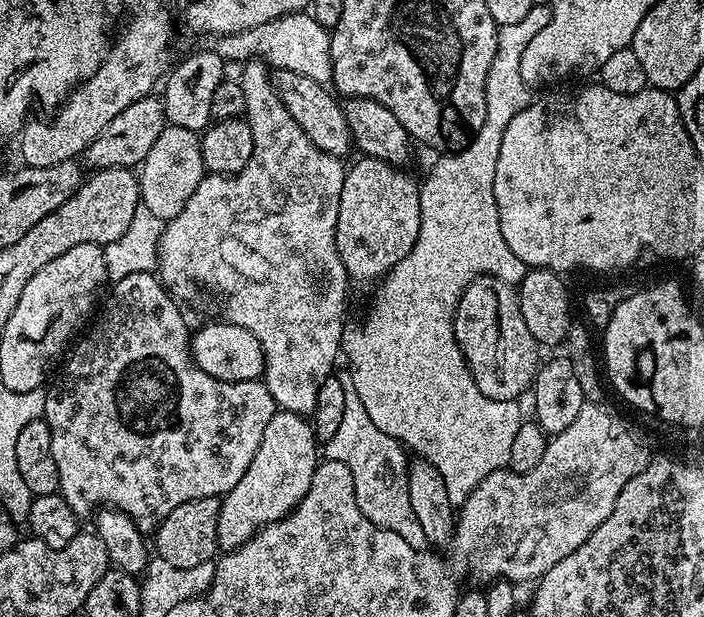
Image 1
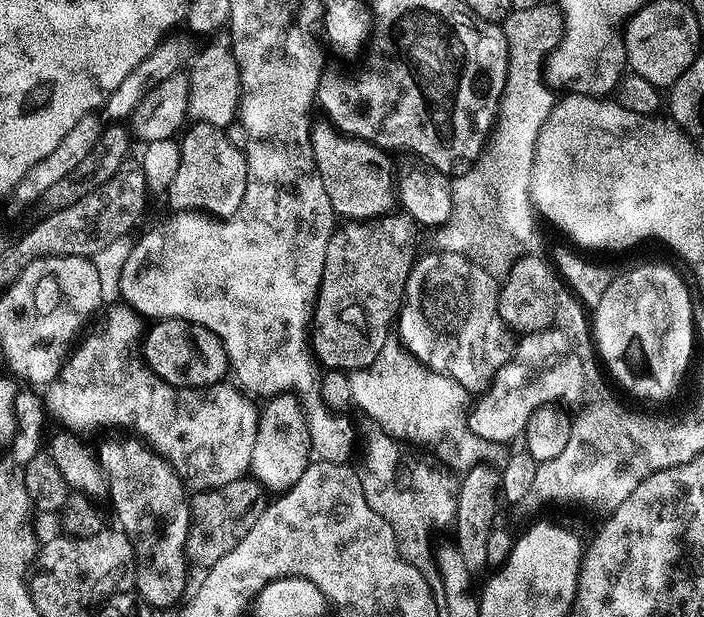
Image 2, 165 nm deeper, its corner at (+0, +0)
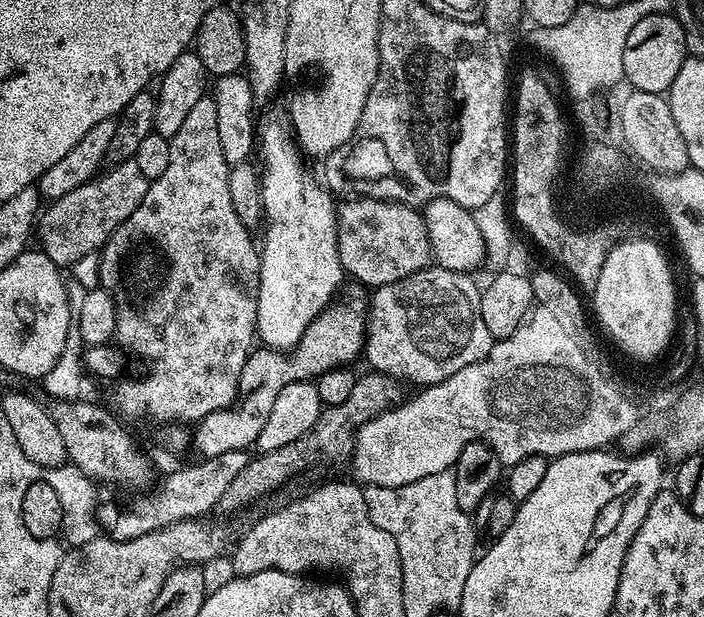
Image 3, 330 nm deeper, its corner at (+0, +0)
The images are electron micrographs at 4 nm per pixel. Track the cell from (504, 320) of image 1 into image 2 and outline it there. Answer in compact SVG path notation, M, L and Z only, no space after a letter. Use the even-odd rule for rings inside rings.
M439 250L415 261L404 283L404 303L398 313L399 343L410 353L412 359L457 380L472 394L483 393L496 376L496 372L512 358L514 336L498 314L497 281L489 272L479 268L474 261L467 260L456 252Z

